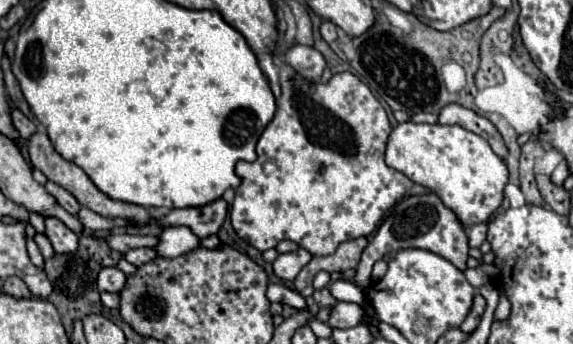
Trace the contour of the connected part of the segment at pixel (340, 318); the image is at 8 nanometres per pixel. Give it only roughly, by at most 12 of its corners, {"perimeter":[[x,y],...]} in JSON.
{"perimeter":[[336,302],[330,310],[330,328],[352,328],[362,322],[362,308]]}

